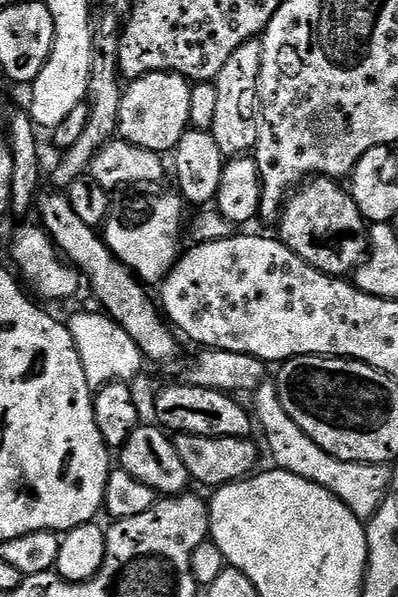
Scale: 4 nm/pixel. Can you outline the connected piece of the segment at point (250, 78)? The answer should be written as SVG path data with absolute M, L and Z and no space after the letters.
M259 39L246 42L230 54L230 62L222 66L222 74L215 78L218 90L218 103L214 110L214 122L210 129L214 142L218 142L218 150L226 158L235 158L251 153L260 137L260 126L264 122L264 107L260 104L260 67L262 66L262 43Z

